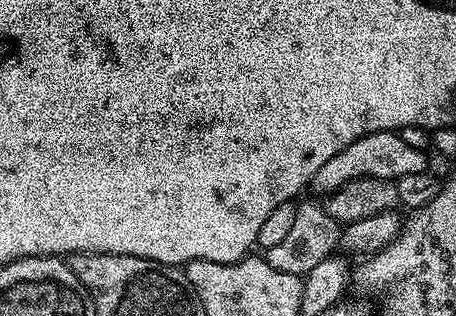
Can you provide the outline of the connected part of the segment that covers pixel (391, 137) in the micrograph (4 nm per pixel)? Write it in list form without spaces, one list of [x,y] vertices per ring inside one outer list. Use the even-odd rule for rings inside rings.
[[[398,132],[368,134],[364,138],[356,138],[356,142],[352,142],[352,146],[344,146],[344,150],[340,150],[340,154],[328,158],[328,162],[324,162],[324,166],[320,166],[320,170],[316,170],[316,174],[312,174],[308,188],[309,191],[314,191],[319,196],[318,198],[325,198],[336,190],[340,190],[340,186],[365,176],[397,182],[400,178],[404,178],[404,174],[420,174],[427,171],[426,157],[428,156],[425,151],[422,152],[416,150],[415,147],[408,146]]]

